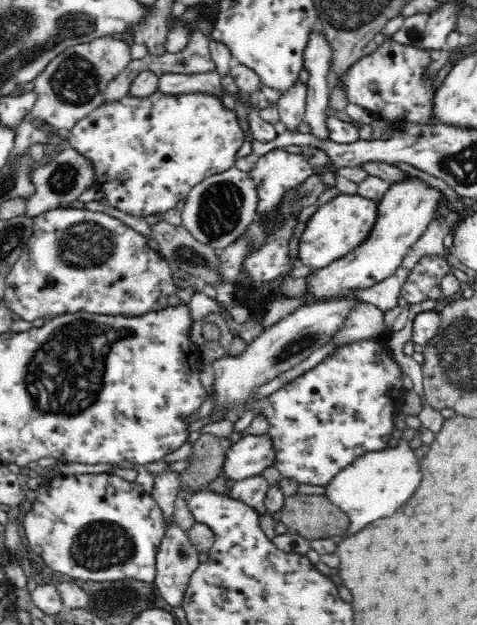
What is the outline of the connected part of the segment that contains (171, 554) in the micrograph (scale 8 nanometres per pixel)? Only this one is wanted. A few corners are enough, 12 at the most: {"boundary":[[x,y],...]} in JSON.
{"boundary":[[176,524],[157,552],[154,583],[182,607],[198,550]]}

